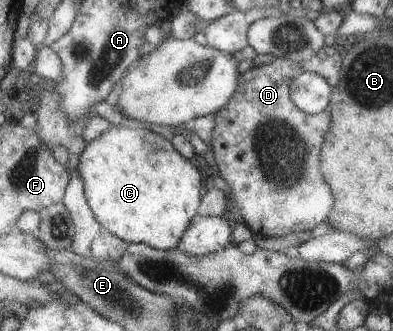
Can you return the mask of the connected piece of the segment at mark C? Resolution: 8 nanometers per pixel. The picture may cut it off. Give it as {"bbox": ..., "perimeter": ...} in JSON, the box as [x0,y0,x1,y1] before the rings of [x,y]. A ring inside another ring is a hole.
{"bbox":[77,123,203,251],"perimeter":[[[113,123],[105,134],[87,143],[77,169],[96,219],[126,244],[143,243],[165,251],[177,249],[193,218],[199,214],[203,198],[201,172],[173,146],[171,138],[165,139],[148,128],[130,128]]]}

